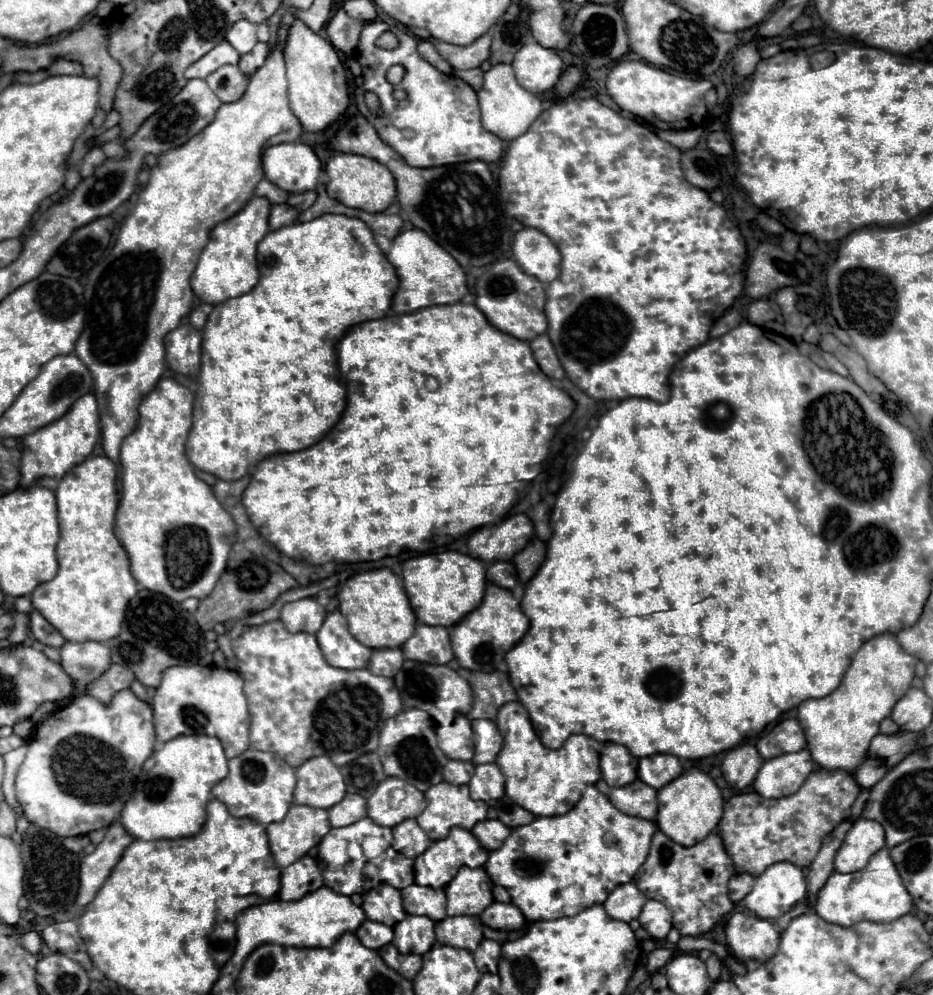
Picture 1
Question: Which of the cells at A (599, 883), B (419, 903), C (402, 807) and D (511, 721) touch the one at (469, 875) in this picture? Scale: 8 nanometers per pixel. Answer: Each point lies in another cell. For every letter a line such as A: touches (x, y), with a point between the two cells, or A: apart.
A: touches (488, 875)
B: touches (446, 902)
C: apart
D: apart

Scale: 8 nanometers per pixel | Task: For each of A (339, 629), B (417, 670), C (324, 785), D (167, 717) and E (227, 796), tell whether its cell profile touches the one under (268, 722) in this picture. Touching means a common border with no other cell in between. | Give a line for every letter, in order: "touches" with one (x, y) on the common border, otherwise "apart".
A: touches (330, 663)
B: touches (398, 692)
C: touches (319, 755)
D: touches (246, 702)
E: touches (275, 755)

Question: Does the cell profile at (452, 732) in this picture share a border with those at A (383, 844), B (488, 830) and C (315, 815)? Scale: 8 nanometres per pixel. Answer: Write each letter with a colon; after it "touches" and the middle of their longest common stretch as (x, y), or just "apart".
A: apart
B: apart
C: apart

